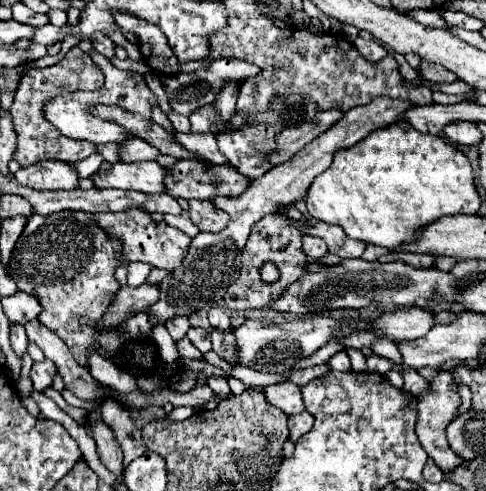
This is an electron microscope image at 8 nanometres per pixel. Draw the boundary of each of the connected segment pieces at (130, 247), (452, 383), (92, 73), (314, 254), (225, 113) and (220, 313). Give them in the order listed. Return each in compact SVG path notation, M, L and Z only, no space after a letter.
M132 208L124 212L102 212L102 214L94 214L94 220L106 234L116 236L122 242L118 260L124 266L128 266L130 262L146 262L152 268L174 270L180 266L190 246L190 238L182 230L172 228L166 222L154 222L150 214L144 212L142 208Z
M438 370L438 374L430 380L428 388L418 396L418 418L416 418L416 436L422 444L422 448L428 452L428 456L436 462L436 466L444 472L450 472L456 468L462 460L452 452L446 440L446 426L458 416L458 408L462 404L462 398L458 394L460 382L454 380L450 370Z
M74 46L58 64L48 68L32 68L18 84L14 104L10 106L10 114L14 118L14 130L18 134L18 146L12 158L24 168L42 160L62 160L62 162L78 162L88 158L96 152L94 144L72 140L60 134L46 118L44 118L44 104L58 94L64 92L76 92L76 90L96 90L104 84L102 70L90 60L88 54L84 54L78 46Z
M304 236L302 240L304 240L304 252L308 254L308 258L320 258L328 252L324 240L320 240L316 236Z
M240 82L224 84L224 88L220 90L220 96L216 96L216 100L214 100L216 110L220 112L220 116L224 120L230 120L236 114L236 98L238 98L238 92L240 92L238 88L240 88Z
M212 308L210 312L208 312L208 320L210 320L210 326L214 326L216 330L226 330L226 332L230 332L230 320L228 320L228 316L224 314L224 310L222 308Z

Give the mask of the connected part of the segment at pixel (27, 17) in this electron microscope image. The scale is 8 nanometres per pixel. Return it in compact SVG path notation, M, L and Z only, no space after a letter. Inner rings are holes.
M22 2L14 4L12 12L14 12L14 20L20 22L20 24L28 24L28 26L34 26L34 28L40 28L40 26L48 24L48 16L46 14L36 14Z

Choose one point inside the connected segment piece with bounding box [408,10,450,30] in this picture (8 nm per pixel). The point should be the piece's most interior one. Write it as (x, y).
(427, 17)

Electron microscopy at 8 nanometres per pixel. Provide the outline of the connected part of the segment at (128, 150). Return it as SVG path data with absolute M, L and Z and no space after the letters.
M134 138L132 140L124 140L120 142L120 160L124 162L138 162L138 160L154 160L156 156L160 156L160 152L156 148L152 148L148 142Z

